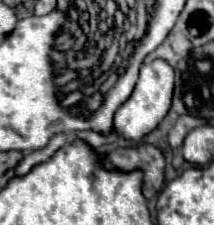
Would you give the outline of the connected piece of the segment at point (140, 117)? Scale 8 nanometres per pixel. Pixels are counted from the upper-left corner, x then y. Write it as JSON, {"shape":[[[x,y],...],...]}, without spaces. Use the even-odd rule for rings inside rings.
{"shape":[[[156,59],[148,65],[142,65],[134,93],[114,115],[114,129],[118,131],[118,135],[138,141],[140,137],[144,137],[152,129],[156,129],[156,125],[164,119],[164,115],[170,109],[172,91],[174,91],[174,67],[170,63],[166,63],[164,59]]]}

